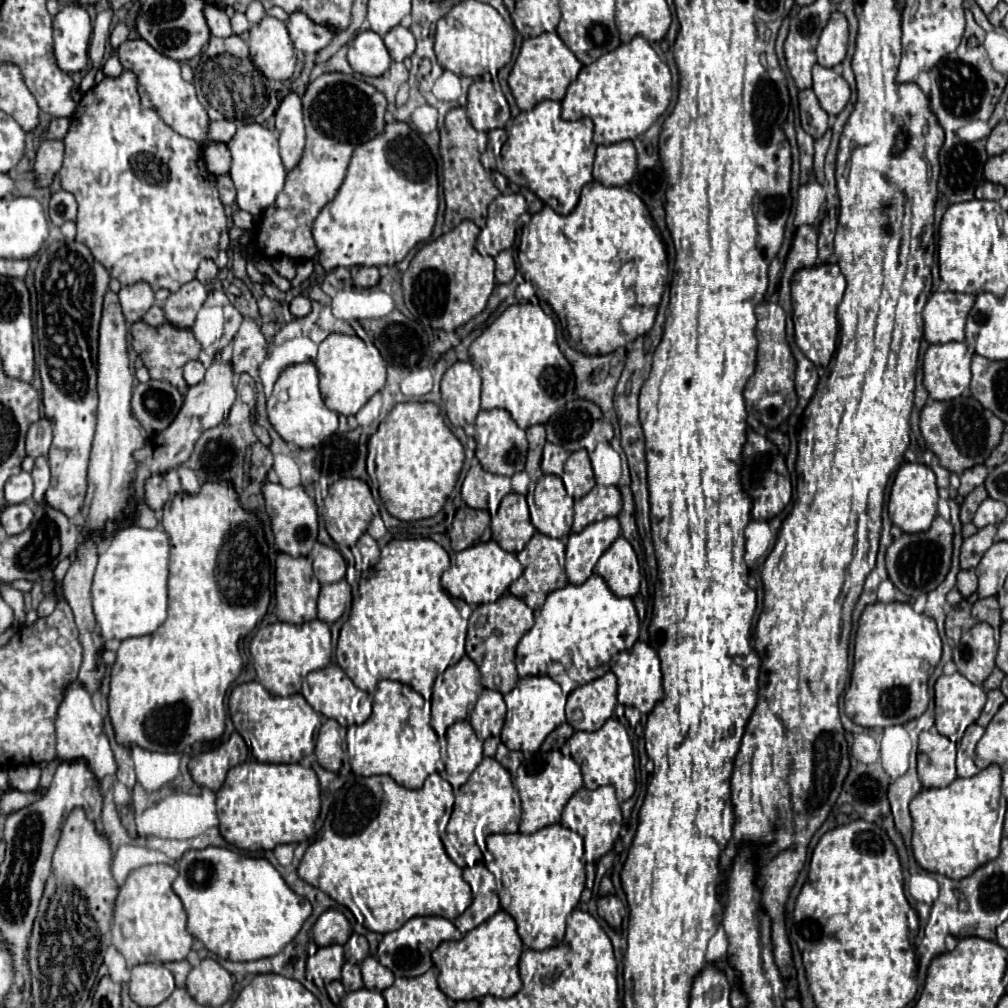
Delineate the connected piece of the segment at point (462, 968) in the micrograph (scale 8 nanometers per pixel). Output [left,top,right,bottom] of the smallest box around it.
[434,910,522,1000]

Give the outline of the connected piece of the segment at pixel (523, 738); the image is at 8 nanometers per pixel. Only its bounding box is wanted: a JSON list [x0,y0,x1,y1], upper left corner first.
[502,676,566,752]

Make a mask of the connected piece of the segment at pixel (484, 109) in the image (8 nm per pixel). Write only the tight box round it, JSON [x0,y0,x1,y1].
[468,80,510,132]

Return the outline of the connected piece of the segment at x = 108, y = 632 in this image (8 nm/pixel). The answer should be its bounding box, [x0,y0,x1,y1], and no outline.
[92,526,170,640]

